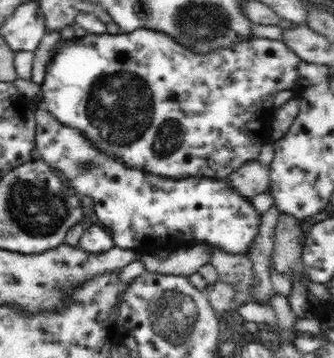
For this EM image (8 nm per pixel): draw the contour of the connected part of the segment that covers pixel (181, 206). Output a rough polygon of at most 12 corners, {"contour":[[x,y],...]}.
{"contour":[[35,110],[35,147],[121,249],[245,255],[261,214],[228,178],[168,179]]}

